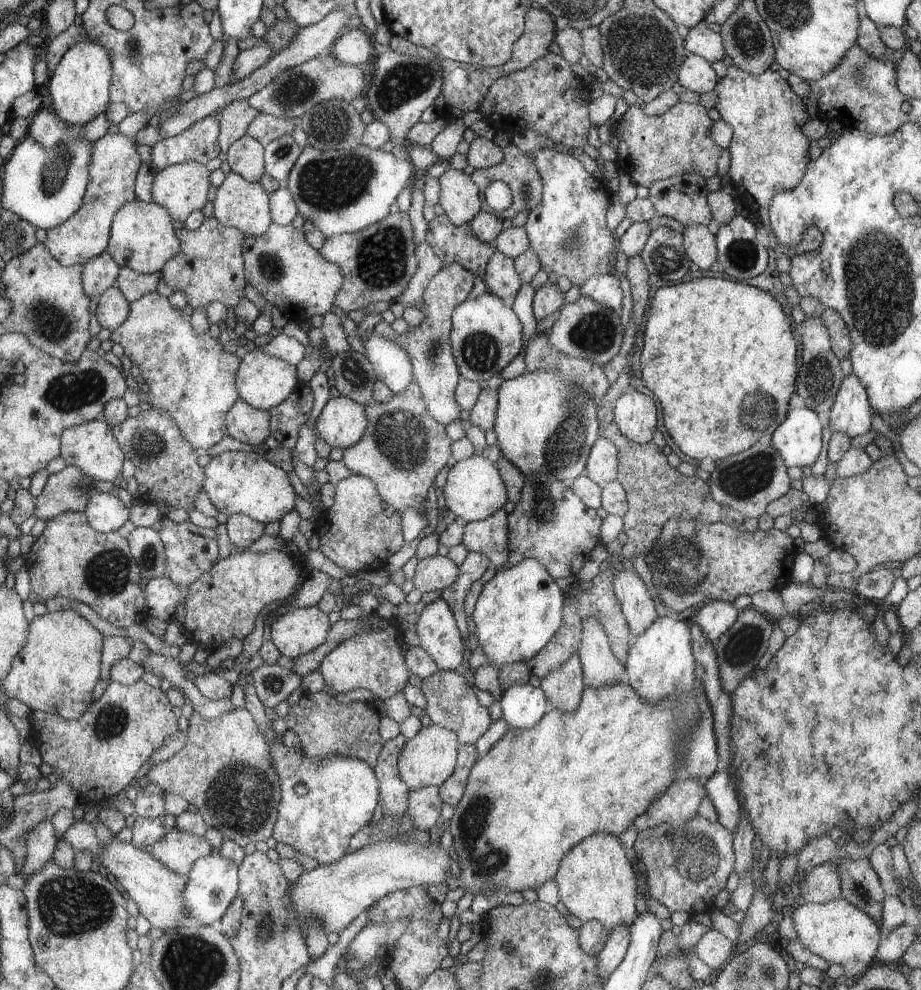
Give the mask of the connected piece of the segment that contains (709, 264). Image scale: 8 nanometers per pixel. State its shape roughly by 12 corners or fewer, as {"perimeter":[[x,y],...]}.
{"perimeter":[[688,226],[684,251],[700,271],[717,268],[716,236]]}

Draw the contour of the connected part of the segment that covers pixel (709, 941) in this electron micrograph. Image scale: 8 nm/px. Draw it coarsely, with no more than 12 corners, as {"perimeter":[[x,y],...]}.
{"perimeter":[[710,928],[692,953],[718,970],[730,960],[733,945]]}

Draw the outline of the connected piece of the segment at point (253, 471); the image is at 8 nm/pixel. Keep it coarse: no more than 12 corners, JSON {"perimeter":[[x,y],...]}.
{"perimeter":[[250,454],[212,456],[218,511],[266,525],[296,509],[288,474]]}

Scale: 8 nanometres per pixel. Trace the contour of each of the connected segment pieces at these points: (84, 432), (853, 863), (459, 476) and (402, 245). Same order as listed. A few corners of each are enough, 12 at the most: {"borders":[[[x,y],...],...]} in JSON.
{"borders":[[[102,418],[68,428],[61,457],[94,481],[127,460]],[[840,858],[841,898],[880,926],[886,895],[869,858]],[[475,454],[456,462],[443,488],[448,511],[467,524],[503,509],[507,486]],[[404,212],[328,236],[341,314],[396,301],[418,268]]]}

